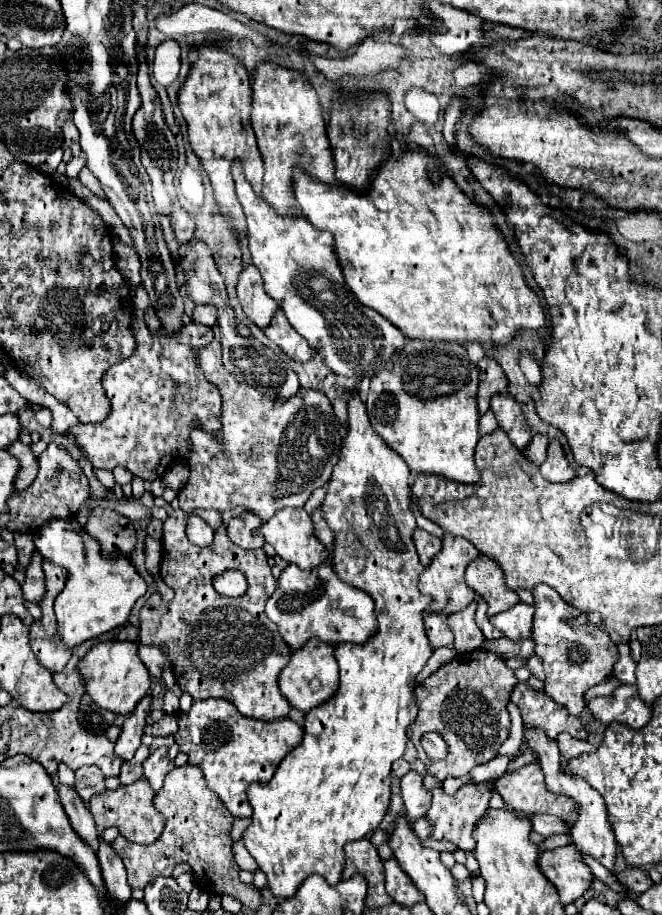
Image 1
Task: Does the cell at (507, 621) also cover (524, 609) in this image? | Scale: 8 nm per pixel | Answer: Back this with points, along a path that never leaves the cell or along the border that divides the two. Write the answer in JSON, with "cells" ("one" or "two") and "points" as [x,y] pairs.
{"cells":"one","points":[[512,614]]}

